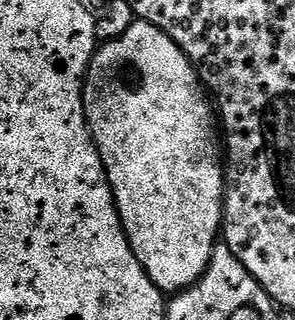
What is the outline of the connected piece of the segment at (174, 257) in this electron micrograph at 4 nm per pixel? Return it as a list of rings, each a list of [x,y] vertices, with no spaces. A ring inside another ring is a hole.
[[[133,21],[118,39],[98,46],[89,63],[83,94],[85,119],[112,180],[117,211],[139,265],[162,293],[185,291],[200,281],[209,267],[225,221],[219,123],[197,68],[167,32],[144,21]]]

